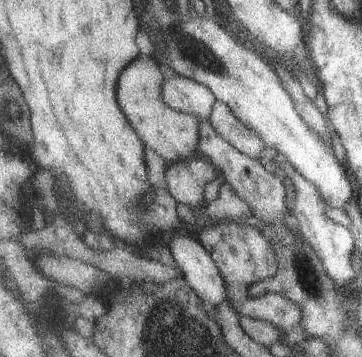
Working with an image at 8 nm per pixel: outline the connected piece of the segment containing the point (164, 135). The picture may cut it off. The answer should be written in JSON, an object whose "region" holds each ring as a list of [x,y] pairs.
{"region":[[[156,55],[136,59],[126,70],[126,76],[122,76],[120,104],[142,140],[146,140],[148,148],[158,152],[168,162],[180,162],[194,156],[200,148],[200,120],[194,114],[178,112],[164,100],[164,84],[168,75]]]}

